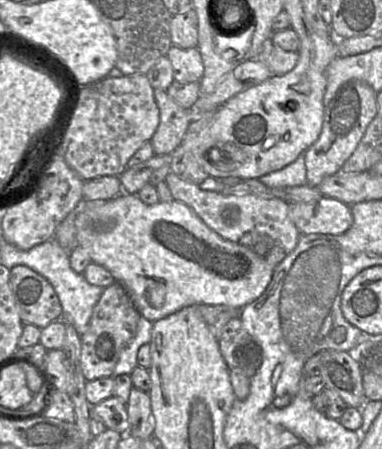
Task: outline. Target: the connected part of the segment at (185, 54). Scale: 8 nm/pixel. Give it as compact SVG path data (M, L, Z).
M172 44L166 57L173 69L173 79L180 83L200 82L204 66L197 47L181 49Z

